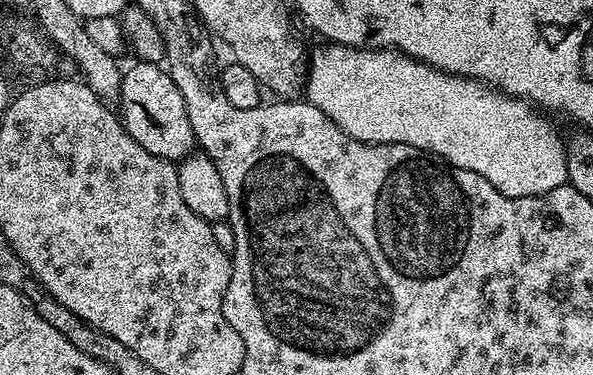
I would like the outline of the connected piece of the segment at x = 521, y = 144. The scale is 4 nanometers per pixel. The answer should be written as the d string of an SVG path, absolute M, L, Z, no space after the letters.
M321 43L317 50L312 50L307 61L307 80L304 82L304 96L319 111L323 111L328 117L336 122L345 133L351 135L357 141L366 141L368 145L390 145L391 143L403 143L411 147L428 149L434 157L439 157L443 161L448 161L450 165L456 165L458 169L475 171L483 175L508 197L530 197L546 193L552 189L561 189L564 181L569 177L569 161L565 158L565 145L561 142L561 137L544 121L542 114L527 101L522 101L516 97L510 97L507 93L502 93L488 84L473 80L472 77L463 77L460 73L445 73L442 69L436 69L434 65L424 65L422 61L417 61L414 57L409 57L406 53L399 53L391 49L357 49L353 45L334 45L332 43Z

